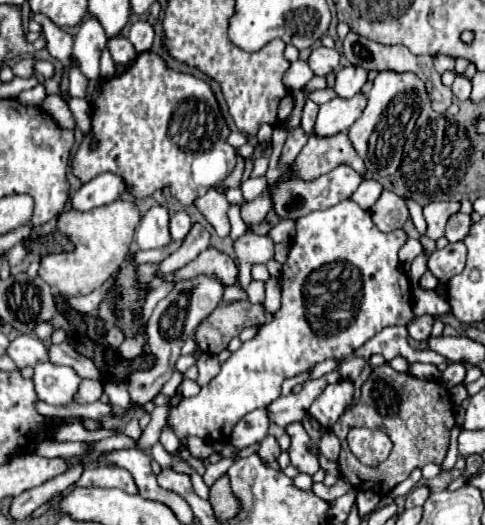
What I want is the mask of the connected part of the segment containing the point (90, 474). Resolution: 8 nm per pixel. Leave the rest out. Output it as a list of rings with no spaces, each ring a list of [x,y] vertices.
[[[86,467],[80,481],[68,487],[66,491],[62,491],[62,495],[72,491],[76,485],[78,487],[118,487],[130,495],[138,493],[132,475],[122,467]]]

